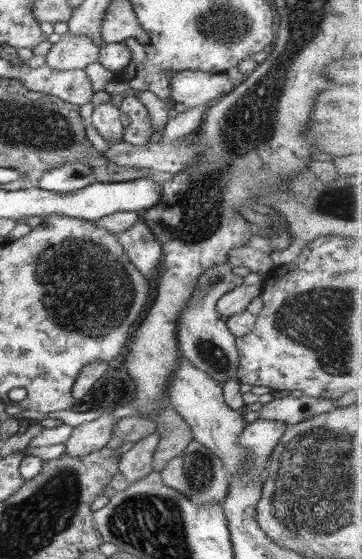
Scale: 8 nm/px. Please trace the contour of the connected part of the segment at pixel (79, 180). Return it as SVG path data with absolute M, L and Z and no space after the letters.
M83 162L70 163L41 175L37 187L53 193L69 193L96 182L93 171Z

